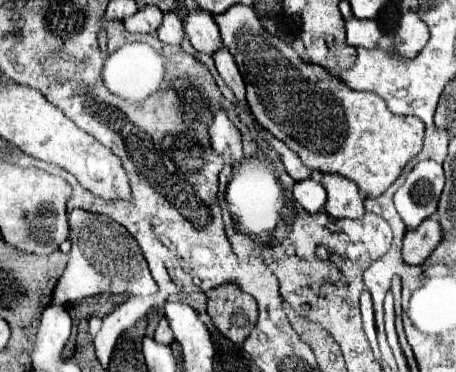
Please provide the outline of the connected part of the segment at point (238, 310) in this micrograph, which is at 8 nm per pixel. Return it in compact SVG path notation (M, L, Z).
M222 284L206 294L208 314L214 326L234 344L242 344L258 318L256 300L242 292L236 284Z

